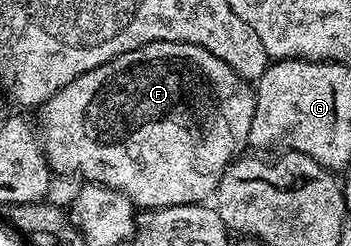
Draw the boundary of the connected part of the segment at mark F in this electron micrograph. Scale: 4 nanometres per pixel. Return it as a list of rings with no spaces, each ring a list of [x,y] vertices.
[[[151,42],[145,46],[135,46],[130,52],[70,80],[70,84],[66,84],[57,94],[45,100],[38,110],[40,122],[44,125],[42,128],[39,127],[38,137],[44,148],[44,158],[55,173],[79,176],[85,183],[96,183],[120,191],[141,211],[167,206],[195,206],[215,195],[216,186],[224,171],[241,157],[243,150],[240,149],[248,146],[255,103],[256,91],[253,83],[238,76],[238,72],[234,72],[234,68],[226,64],[226,60],[218,60],[214,52],[206,52],[206,48],[185,42]]]

